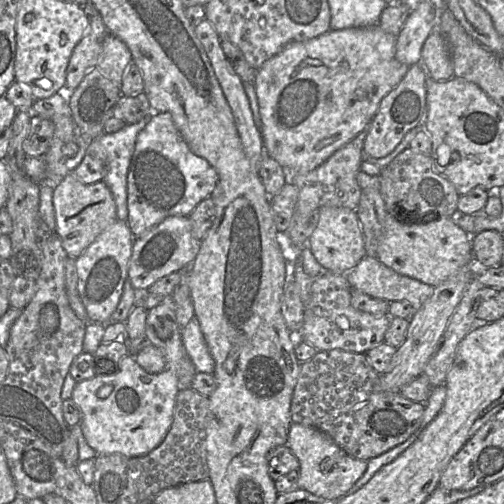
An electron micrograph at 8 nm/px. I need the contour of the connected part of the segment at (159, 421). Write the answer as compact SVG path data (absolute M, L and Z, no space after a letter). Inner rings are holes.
M124 356L113 374L95 375L79 382L73 389L71 400L79 407L82 433L88 445L98 455L120 454L126 457L147 455L165 439L174 419L176 397L179 393L178 378L173 369L166 368L158 374L149 374L142 369L134 356ZM105 384L113 386L112 393L106 399L97 396L99 388Z

